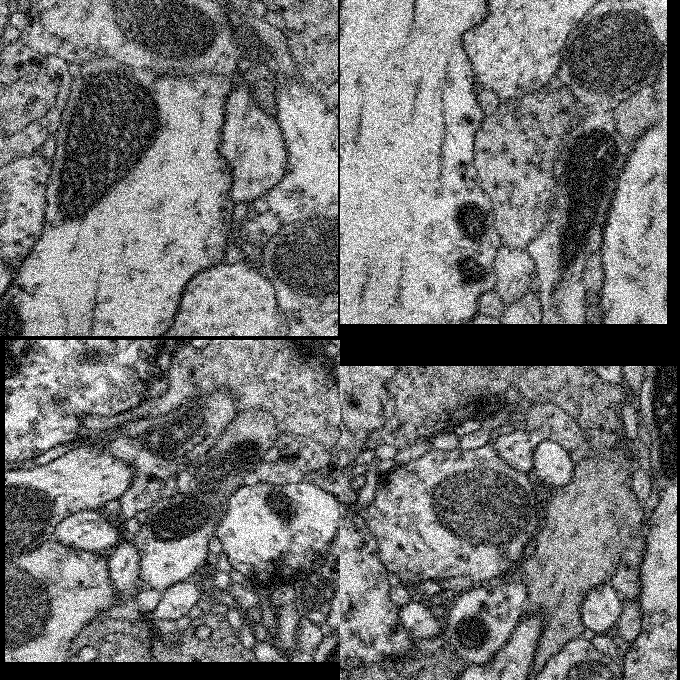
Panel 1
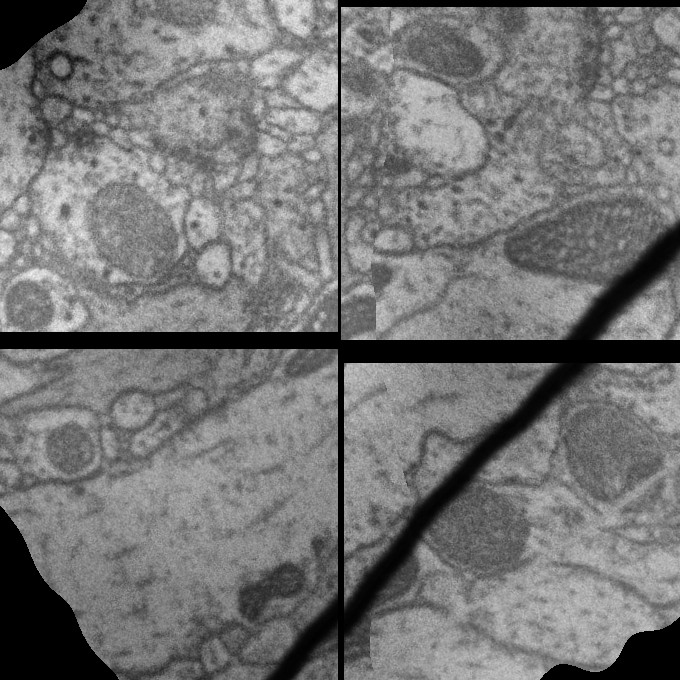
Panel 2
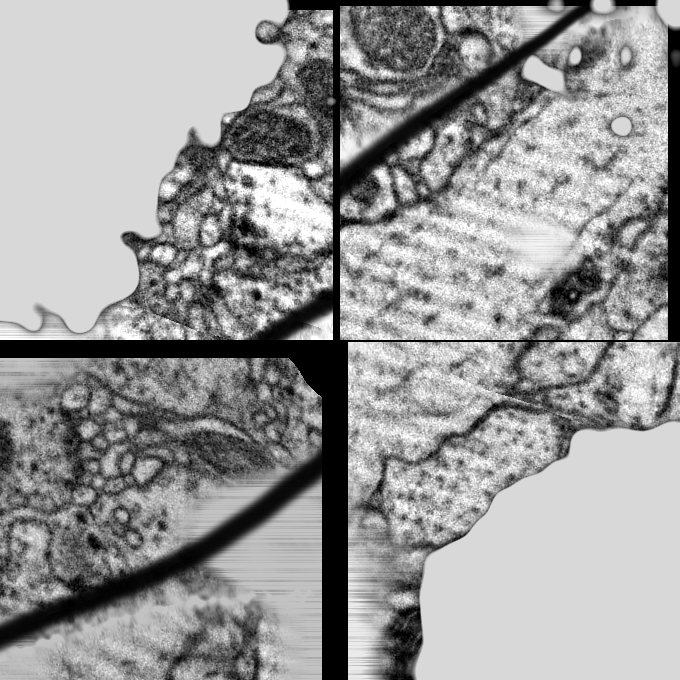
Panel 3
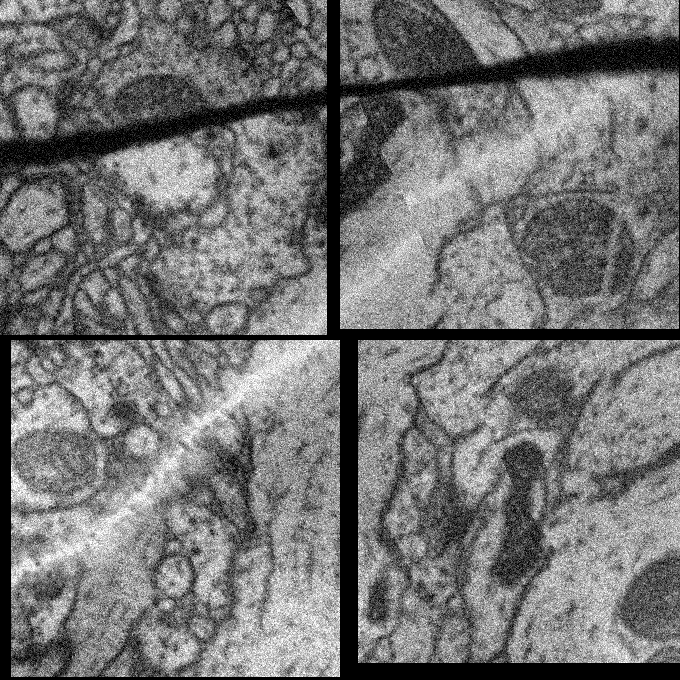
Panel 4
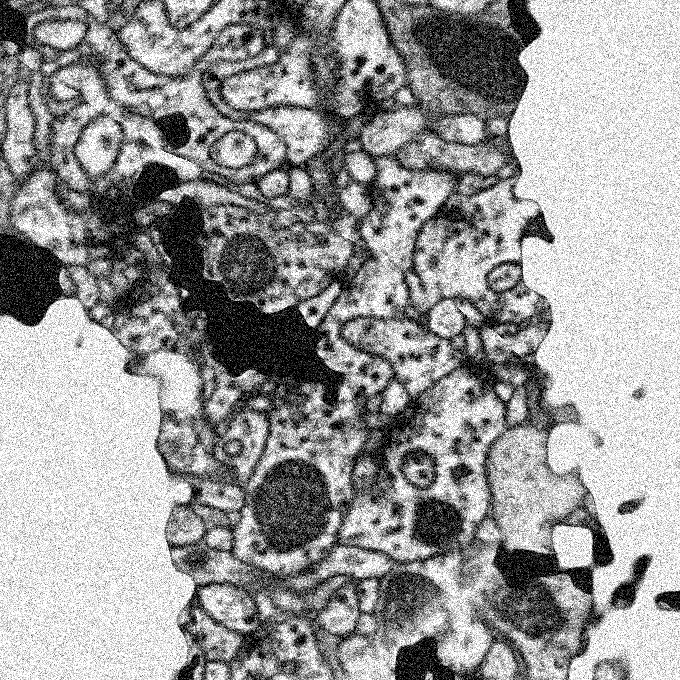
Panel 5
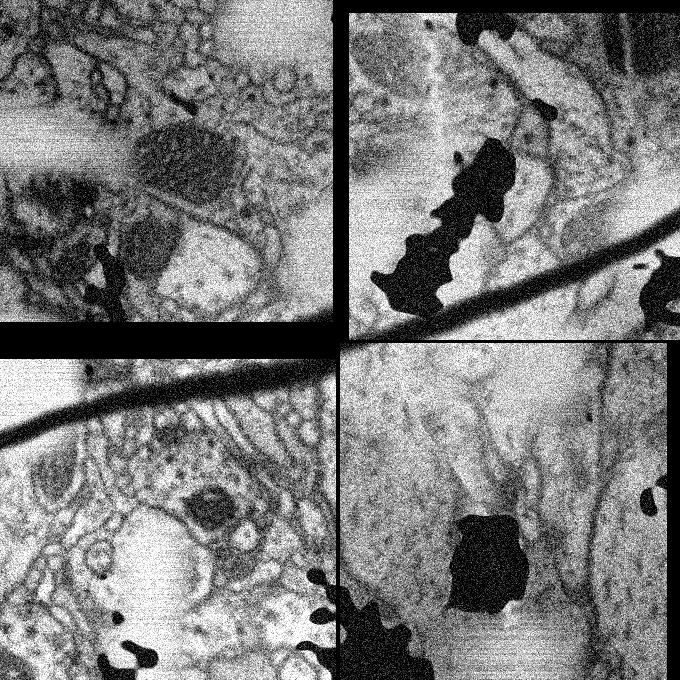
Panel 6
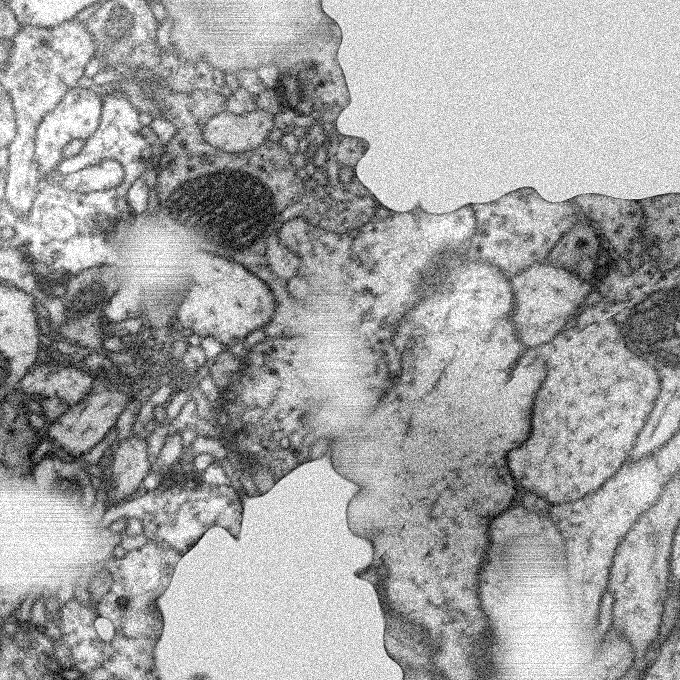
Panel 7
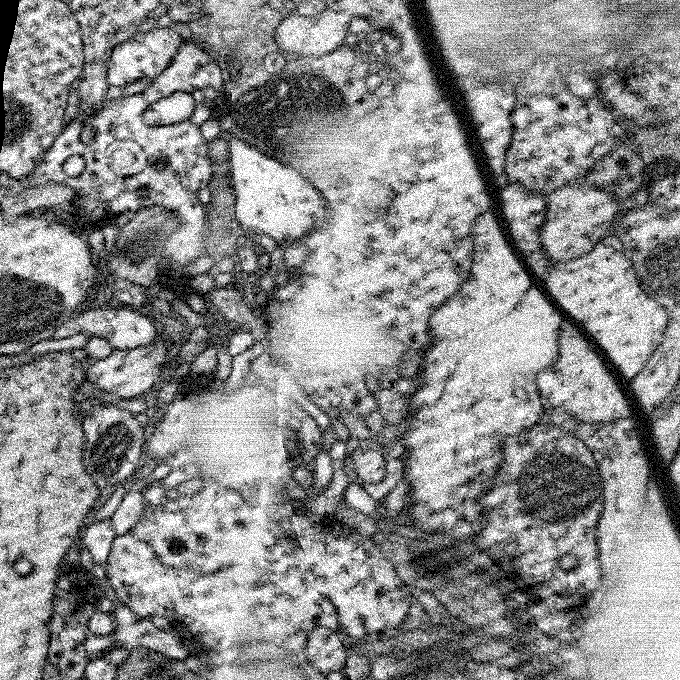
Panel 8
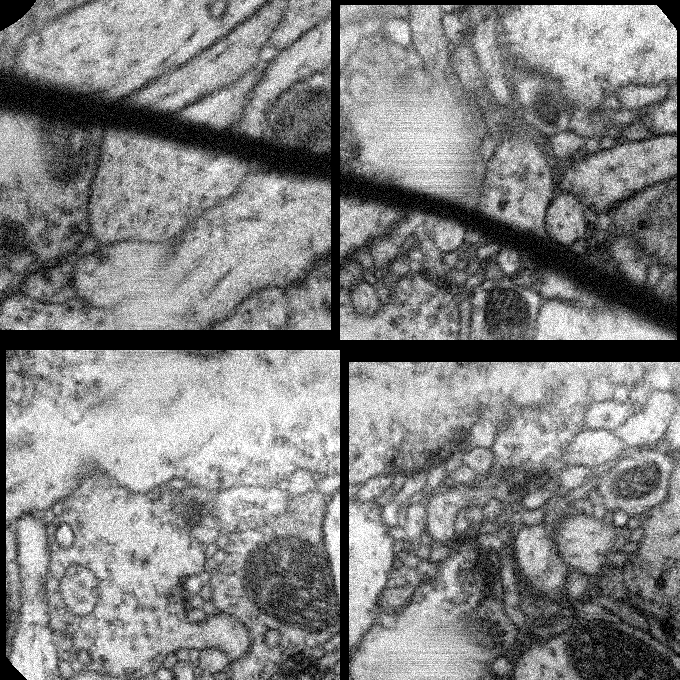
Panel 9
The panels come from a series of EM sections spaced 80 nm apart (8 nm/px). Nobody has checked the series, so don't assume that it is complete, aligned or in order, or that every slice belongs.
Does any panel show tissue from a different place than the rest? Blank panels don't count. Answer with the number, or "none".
5

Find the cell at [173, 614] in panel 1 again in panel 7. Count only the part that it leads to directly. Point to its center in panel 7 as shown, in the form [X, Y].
[132, 463]

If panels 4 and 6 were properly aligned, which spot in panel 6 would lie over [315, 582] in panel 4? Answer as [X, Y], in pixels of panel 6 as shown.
[422, 620]

